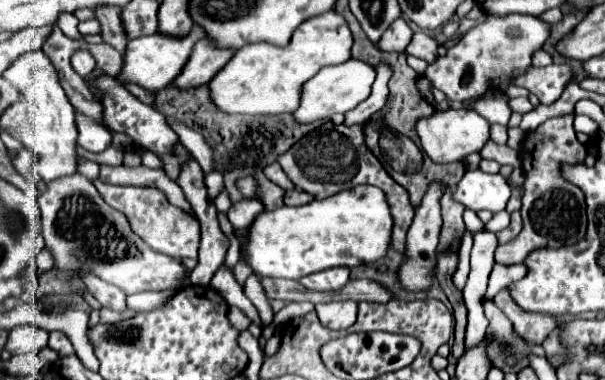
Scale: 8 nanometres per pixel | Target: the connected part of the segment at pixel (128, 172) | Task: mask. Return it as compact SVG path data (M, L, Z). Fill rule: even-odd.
M144 165L140 167L100 167L100 179L104 183L112 183L112 185L140 185L140 187L156 187L160 191L164 191L170 199L172 205L180 207L180 209L196 217L191 205L186 203L186 199L182 197L182 189L176 185L176 181L172 181L162 169L148 169Z

